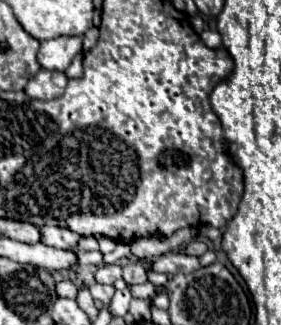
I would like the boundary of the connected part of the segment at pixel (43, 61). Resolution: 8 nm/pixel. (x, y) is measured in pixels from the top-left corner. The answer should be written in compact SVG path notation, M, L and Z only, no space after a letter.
M62 36L46 40L38 50L38 64L44 70L66 70L72 58L82 50L82 36Z

